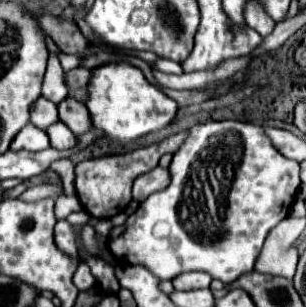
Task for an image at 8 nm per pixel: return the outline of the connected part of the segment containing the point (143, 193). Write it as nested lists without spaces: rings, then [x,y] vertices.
[[[155,167],[153,171],[143,173],[143,175],[139,175],[135,179],[135,183],[133,183],[133,199],[141,203],[143,199],[147,199],[147,195],[151,195],[151,193],[161,191],[163,187],[167,187],[169,181],[171,181],[169,171],[163,169],[163,167]]]

